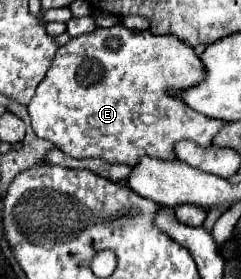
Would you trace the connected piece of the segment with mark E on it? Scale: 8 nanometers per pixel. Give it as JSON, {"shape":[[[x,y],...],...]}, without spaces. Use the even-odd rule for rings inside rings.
{"shape":[[[114,25],[110,29],[98,27],[92,33],[74,37],[58,49],[52,67],[28,103],[32,129],[38,137],[52,141],[60,151],[74,159],[98,157],[106,163],[122,163],[130,167],[134,167],[140,157],[176,161],[176,143],[192,141],[200,147],[210,147],[220,127],[224,127],[224,123],[196,113],[180,97],[170,93],[172,89],[194,87],[204,81],[204,75],[204,63],[194,53],[194,47],[180,43],[176,35],[164,37],[150,31],[130,31],[124,25]]]}

